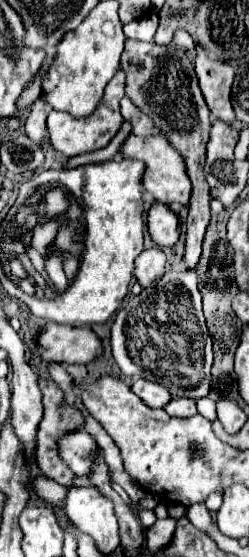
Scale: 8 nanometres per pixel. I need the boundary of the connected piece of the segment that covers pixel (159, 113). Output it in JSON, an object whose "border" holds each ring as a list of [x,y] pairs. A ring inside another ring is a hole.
{"border":[[[125,40],[125,50],[121,56],[121,68],[125,72],[125,96],[161,130],[161,136],[183,156],[187,166],[187,176],[193,184],[189,200],[189,218],[187,218],[187,240],[183,262],[187,268],[195,268],[201,256],[201,244],[205,228],[211,220],[209,214],[209,184],[203,176],[205,164],[205,146],[211,130],[211,114],[201,94],[193,62],[185,54],[185,48],[179,46],[159,46],[157,42],[139,42]]]}

